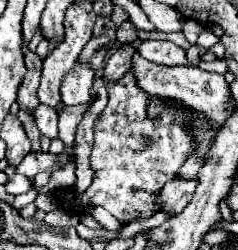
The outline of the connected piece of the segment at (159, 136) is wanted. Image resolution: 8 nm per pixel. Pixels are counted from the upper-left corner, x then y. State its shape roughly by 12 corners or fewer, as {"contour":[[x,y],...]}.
{"contour":[[131,70],[93,126],[77,216],[103,206],[121,224],[149,218],[163,184],[195,152],[195,114],[157,118]]}

